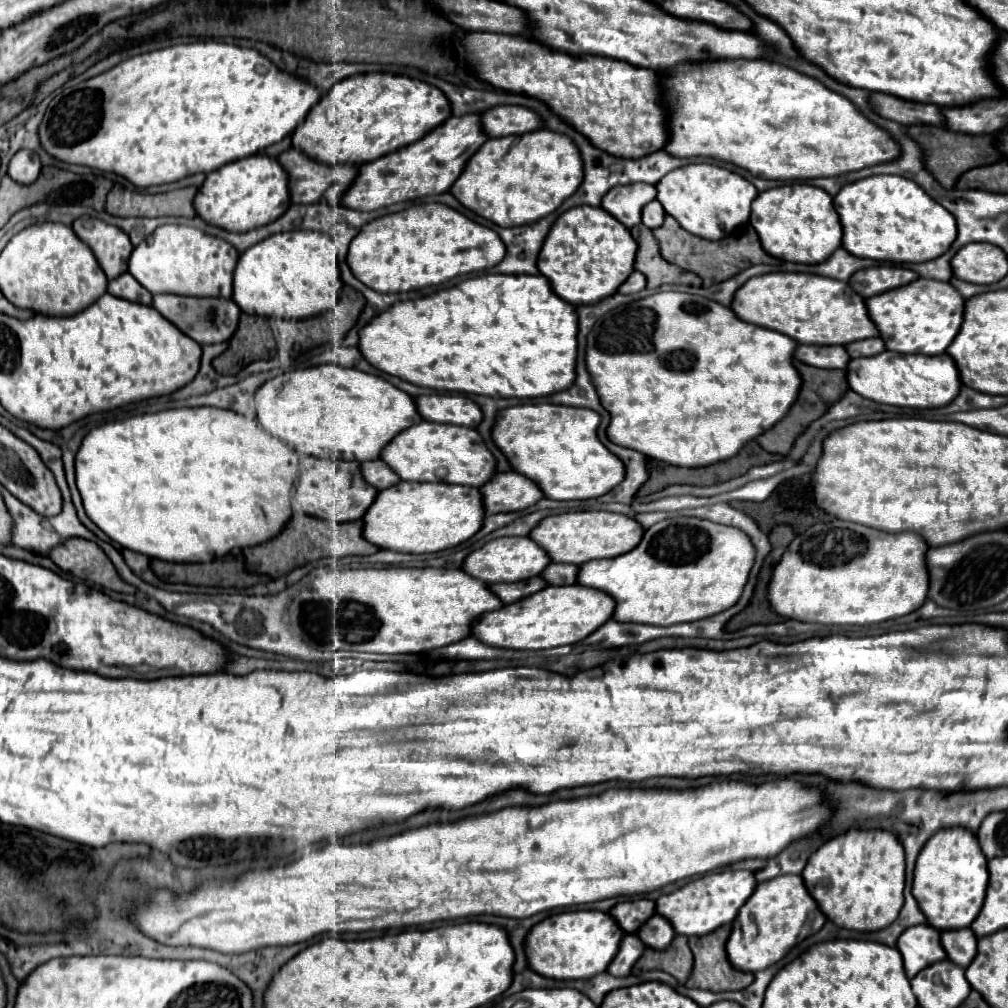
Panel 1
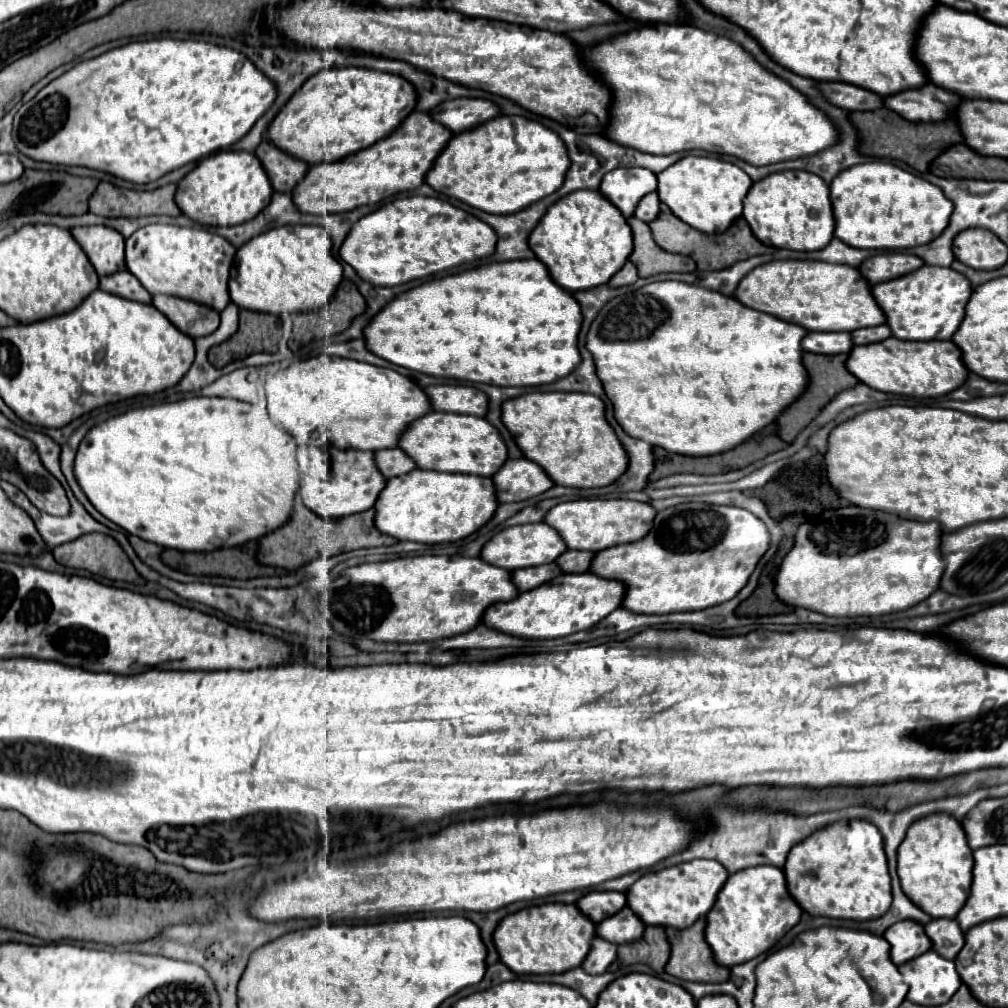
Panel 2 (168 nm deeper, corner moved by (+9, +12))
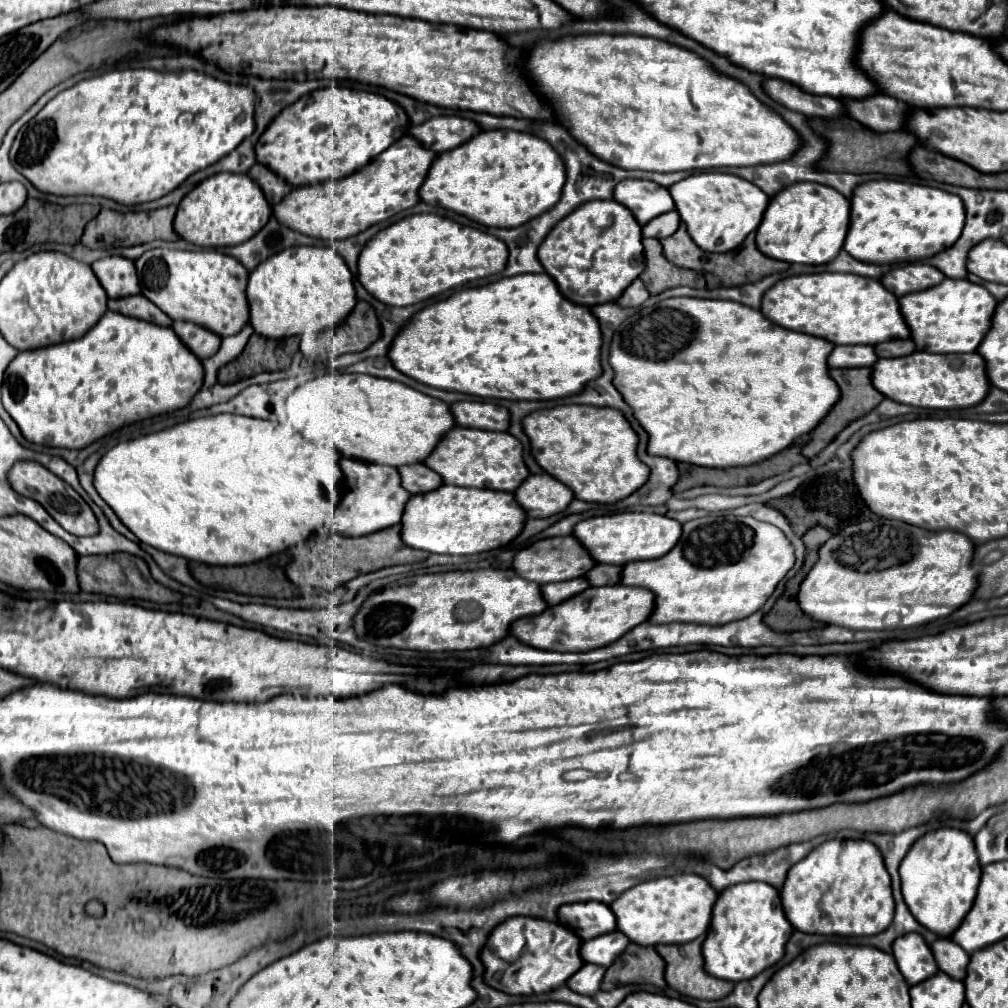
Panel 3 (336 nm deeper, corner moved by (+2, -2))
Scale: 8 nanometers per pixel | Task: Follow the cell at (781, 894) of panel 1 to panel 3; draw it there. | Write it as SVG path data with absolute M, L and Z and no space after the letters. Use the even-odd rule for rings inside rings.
M741 882L725 888L713 906L711 924L703 942L705 972L729 982L751 980L783 958L785 944L793 934L781 906L779 892L765 882Z

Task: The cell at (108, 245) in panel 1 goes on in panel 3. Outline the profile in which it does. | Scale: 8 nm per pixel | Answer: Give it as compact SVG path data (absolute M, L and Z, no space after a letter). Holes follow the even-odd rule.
M121 256L101 258L93 262L93 272L109 298L127 298L141 292L135 264Z

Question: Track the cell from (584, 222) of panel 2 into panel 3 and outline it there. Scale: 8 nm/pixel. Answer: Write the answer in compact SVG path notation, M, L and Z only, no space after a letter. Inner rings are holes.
M591 200L549 232L539 248L539 260L565 298L575 304L597 306L615 302L645 270L641 240L641 224L637 224L627 206L615 200Z

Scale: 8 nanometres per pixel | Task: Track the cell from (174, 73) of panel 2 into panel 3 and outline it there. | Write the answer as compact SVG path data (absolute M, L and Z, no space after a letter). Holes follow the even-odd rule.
M149 68L115 70L115 72L107 72L103 76L97 76L97 78L83 80L83 82L75 84L73 88L67 88L61 94L57 94L53 100L49 100L43 106L43 110L19 130L19 134L11 146L11 152L9 152L9 160L11 160L13 168L17 172L21 172L43 194L101 196L101 198L109 198L109 200L125 204L125 206L133 206L133 204L151 202L151 200L157 200L157 198L169 194L183 180L187 180L193 172L211 166L213 162L217 162L219 158L223 158L231 150L235 150L253 132L253 128L255 128L255 124L253 124L253 96L249 96L249 88L245 88L245 86L233 86L233 84L215 80L215 78L195 72L195 70L177 70L177 72L167 72L167 74L149 70Z

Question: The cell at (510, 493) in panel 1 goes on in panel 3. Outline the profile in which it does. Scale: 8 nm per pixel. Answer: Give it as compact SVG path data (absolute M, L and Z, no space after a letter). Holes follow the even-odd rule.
M533 474L521 488L517 488L515 498L529 518L549 518L563 512L575 494L549 474Z

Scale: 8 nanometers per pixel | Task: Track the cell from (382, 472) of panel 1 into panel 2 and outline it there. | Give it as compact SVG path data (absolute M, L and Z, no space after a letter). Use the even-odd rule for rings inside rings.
M390 448L390 450L378 450L376 452L376 466L382 474L386 474L386 478L394 478L400 474L406 474L410 470L414 470L414 462L412 458L408 458L406 454L398 452L398 448Z

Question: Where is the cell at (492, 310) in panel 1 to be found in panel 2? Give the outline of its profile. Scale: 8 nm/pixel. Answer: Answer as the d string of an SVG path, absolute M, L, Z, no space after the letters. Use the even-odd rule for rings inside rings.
M510 260L510 262L494 262L494 264L482 264L452 276L444 276L444 278L436 278L430 282L424 282L400 296L396 296L394 300L390 300L364 328L364 340L366 340L366 348L408 370L416 370L428 376L438 376L438 378L454 378L454 380L464 380L464 382L474 382L474 384L494 384L494 386L540 386L540 384L550 384L558 378L564 378L566 374L570 374L578 362L580 362L580 354L578 354L578 332L580 332L580 310L578 310L578 302L574 300L574 296L566 290L562 290L558 284L554 284L554 280L550 278L546 266L540 260Z

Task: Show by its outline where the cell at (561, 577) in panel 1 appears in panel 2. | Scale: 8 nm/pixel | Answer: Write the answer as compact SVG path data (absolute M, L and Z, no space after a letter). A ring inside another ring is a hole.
M566 550L562 558L558 558L558 566L564 572L588 572L588 564L592 560L592 552L578 552L578 550Z

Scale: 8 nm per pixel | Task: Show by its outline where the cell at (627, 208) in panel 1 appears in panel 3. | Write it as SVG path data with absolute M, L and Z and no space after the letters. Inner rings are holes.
M623 180L615 188L615 200L625 204L641 226L675 208L669 190L651 180Z

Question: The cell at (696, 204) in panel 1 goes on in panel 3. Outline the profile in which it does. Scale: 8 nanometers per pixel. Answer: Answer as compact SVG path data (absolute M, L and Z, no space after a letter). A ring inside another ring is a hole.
M697 172L691 174L689 178L673 184L673 188L669 188L677 212L681 214L681 220L687 224L687 230L693 238L693 242L705 250L705 252L729 252L735 250L753 230L757 230L757 226L761 224L763 212L769 206L769 196L755 186L753 182L739 178L735 174L727 174L727 172Z

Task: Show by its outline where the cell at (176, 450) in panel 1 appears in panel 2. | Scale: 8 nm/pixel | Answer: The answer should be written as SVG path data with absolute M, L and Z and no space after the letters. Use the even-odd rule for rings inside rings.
M184 398L178 402L164 402L164 404L154 404L146 408L134 408L128 410L120 416L112 416L94 428L88 430L84 440L78 446L76 458L74 458L74 476L86 494L86 498L92 502L92 506L124 528L128 534L138 536L146 542L154 542L164 548L174 548L182 552L210 552L216 548L226 548L226 546L238 546L248 540L256 540L276 528L280 528L292 512L292 502L294 502L294 492L298 486L298 462L296 462L296 442L294 438L280 426L276 426L270 418L268 412L262 406L246 404L240 400L232 398Z

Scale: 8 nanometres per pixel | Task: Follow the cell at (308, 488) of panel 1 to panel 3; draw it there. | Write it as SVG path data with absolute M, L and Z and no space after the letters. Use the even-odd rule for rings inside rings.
M343 458L339 466L345 480L341 484L341 500L335 504L333 516L325 524L331 532L343 536L367 536L401 522L405 504L411 498L411 494L401 486L401 476L397 468Z

